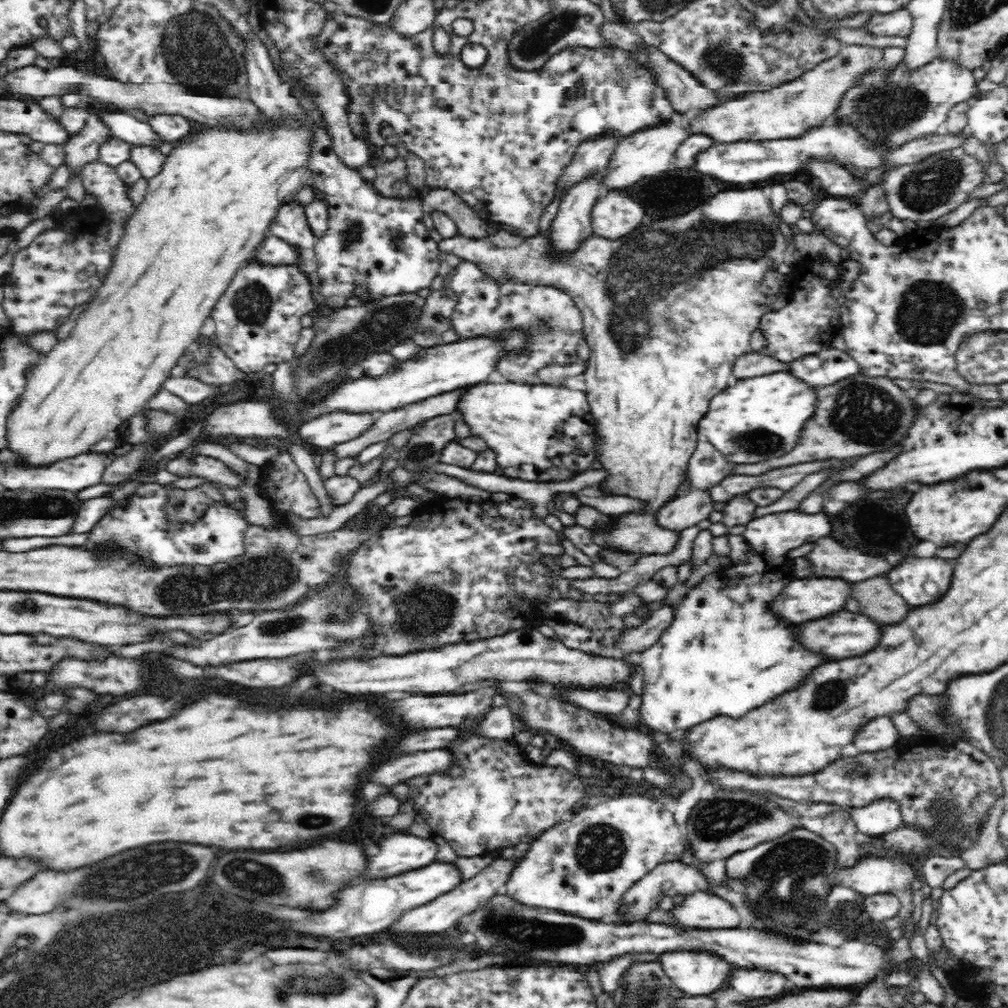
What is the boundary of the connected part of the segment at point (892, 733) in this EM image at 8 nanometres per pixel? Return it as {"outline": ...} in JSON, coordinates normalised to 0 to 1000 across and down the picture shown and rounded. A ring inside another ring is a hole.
{"outline":[[[875,709],[861,713],[855,720],[850,720],[846,726],[844,738],[854,746],[865,747],[883,742],[890,736],[890,732],[893,732],[893,729],[885,714]]]}

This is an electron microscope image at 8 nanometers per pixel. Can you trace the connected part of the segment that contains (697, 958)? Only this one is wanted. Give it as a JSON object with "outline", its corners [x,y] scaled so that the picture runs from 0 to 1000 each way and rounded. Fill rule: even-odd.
{"outline":[[[702,944],[659,946],[657,958],[671,979],[685,988],[706,986],[724,966],[722,954]]]}

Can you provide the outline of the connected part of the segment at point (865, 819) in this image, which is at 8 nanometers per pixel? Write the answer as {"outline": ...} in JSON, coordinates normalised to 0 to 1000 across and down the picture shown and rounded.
{"outline":[[[877,792],[861,800],[845,801],[841,807],[853,831],[870,832],[895,819],[894,805],[888,796]]]}

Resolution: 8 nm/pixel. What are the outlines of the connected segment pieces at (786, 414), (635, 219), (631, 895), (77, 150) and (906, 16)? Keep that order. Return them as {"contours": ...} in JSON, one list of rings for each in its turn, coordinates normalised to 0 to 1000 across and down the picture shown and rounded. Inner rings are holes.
{"contours":[[[[780,368],[727,377],[706,393],[701,410],[690,420],[690,427],[692,433],[700,435],[724,460],[754,460],[786,446],[794,423],[806,411],[808,397],[808,387]]],[[[602,188],[587,203],[585,222],[588,232],[613,237],[629,228],[639,218],[639,208],[613,188]]],[[[675,853],[656,855],[619,886],[616,901],[618,901],[619,904],[625,905],[625,915],[629,915],[629,913],[635,913],[641,905],[649,903],[649,901],[651,901],[651,895],[653,895],[657,889],[670,889],[674,887],[679,889],[680,887],[691,883],[700,884],[700,873],[702,873],[702,871],[696,868],[692,860],[680,857]]],[[[89,108],[84,126],[79,131],[70,134],[63,144],[63,165],[71,169],[72,175],[77,175],[80,171],[79,167],[96,159],[97,146],[107,136],[111,136],[107,128],[101,123],[96,113]]],[[[897,7],[882,13],[865,14],[856,28],[869,37],[900,38],[906,30],[906,19],[903,11]]]]}

